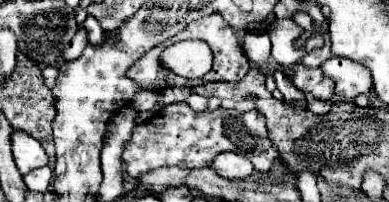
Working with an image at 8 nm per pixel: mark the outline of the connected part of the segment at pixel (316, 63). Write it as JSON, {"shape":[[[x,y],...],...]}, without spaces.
{"shape":[[[326,39],[320,49],[314,49],[314,51],[310,51],[310,53],[306,53],[300,61],[302,61],[302,65],[306,65],[306,67],[320,67],[320,65],[322,65],[326,59],[330,59],[330,57],[332,57],[332,53],[330,53],[330,41]]]}

